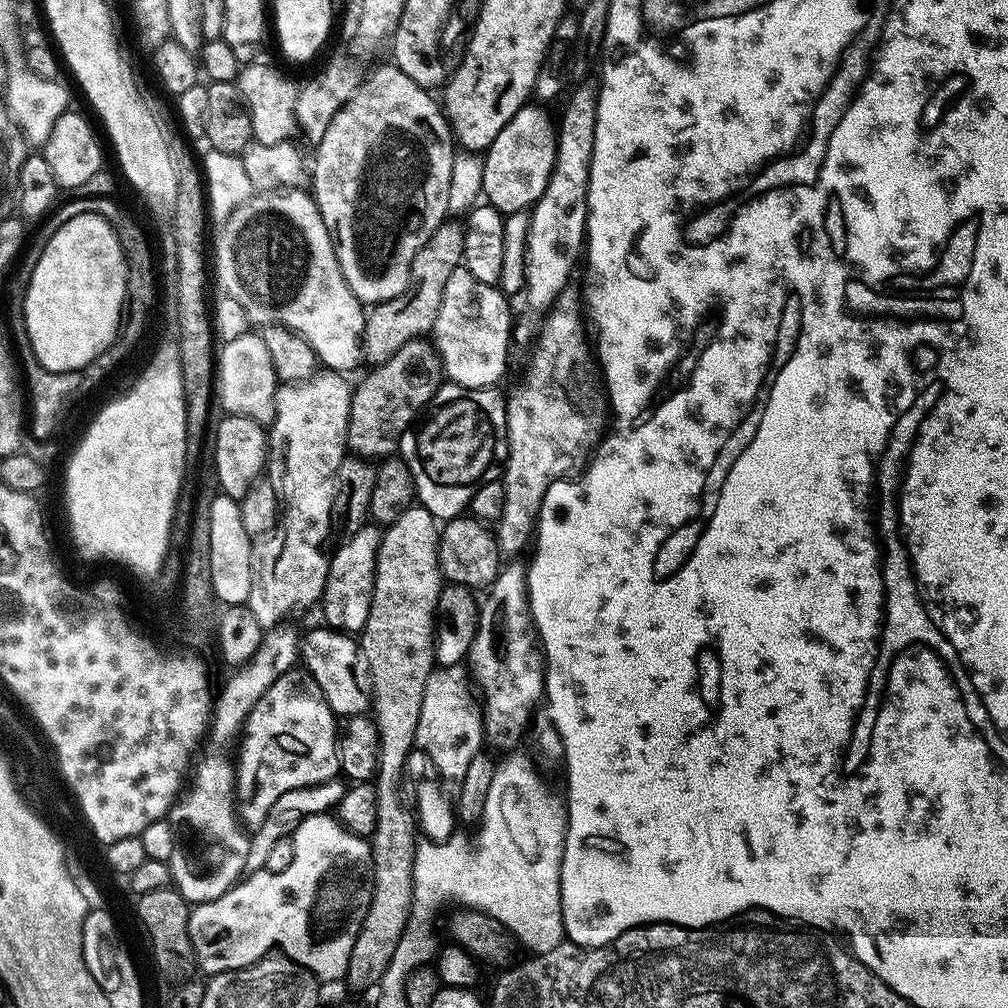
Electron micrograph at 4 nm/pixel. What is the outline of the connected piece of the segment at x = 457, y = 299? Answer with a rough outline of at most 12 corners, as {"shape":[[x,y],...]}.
{"shape":[[450,273],[431,335],[451,383],[491,388],[508,368],[509,297]]}

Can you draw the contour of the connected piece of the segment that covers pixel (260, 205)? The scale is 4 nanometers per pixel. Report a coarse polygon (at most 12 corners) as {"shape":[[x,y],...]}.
{"shape":[[301,189],[223,221],[214,278],[325,369],[362,364],[365,305]]}

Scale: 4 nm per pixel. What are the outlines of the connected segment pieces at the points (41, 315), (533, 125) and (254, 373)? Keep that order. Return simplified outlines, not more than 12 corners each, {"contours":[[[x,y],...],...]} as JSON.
{"contours":[[[70,219],[26,290],[34,358],[84,370],[118,339],[127,261],[110,222]],[[525,104],[483,153],[483,199],[531,209],[555,166],[557,125]],[[263,335],[219,349],[214,392],[225,413],[268,426],[278,381]]]}

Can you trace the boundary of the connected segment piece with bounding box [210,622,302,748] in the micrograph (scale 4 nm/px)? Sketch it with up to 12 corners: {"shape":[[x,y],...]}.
{"shape":[[292,622],[265,631],[258,650],[221,688],[210,740],[241,735],[258,698],[297,667]]}

